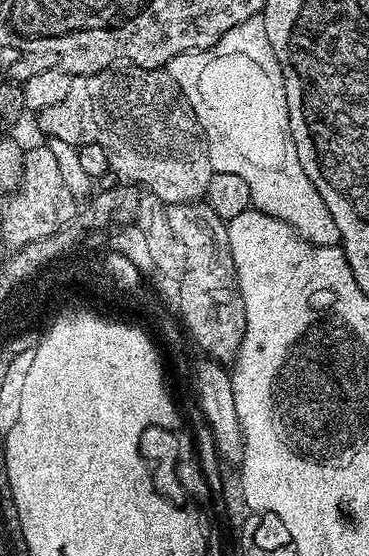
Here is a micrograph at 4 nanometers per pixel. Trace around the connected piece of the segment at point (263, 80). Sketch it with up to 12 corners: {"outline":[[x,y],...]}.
{"outline":[[262,17],[168,73],[215,171],[314,246],[340,228],[290,131]]}

